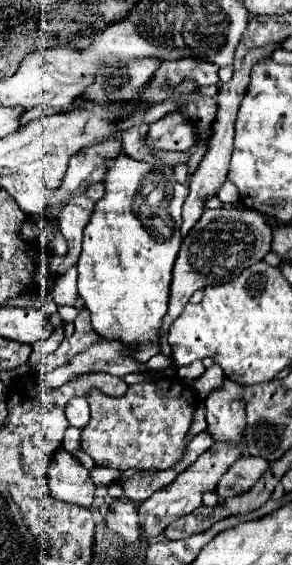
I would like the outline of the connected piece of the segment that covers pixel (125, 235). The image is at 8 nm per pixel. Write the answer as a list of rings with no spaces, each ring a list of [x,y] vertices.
[[[119,153],[113,159],[105,161],[107,173],[103,179],[105,195],[99,203],[95,203],[93,215],[83,231],[83,251],[77,261],[79,269],[79,295],[85,301],[85,307],[91,311],[91,327],[103,339],[119,339],[131,345],[151,345],[151,347],[137,347],[135,359],[145,363],[155,353],[159,353],[159,327],[161,319],[167,313],[167,299],[169,299],[169,283],[171,283],[171,269],[177,259],[181,247],[181,207],[189,193],[185,185],[181,185],[175,175],[173,167],[161,165],[157,169],[157,181],[153,189],[139,189],[143,177],[149,171],[155,171],[153,165],[133,159],[127,153]]]

